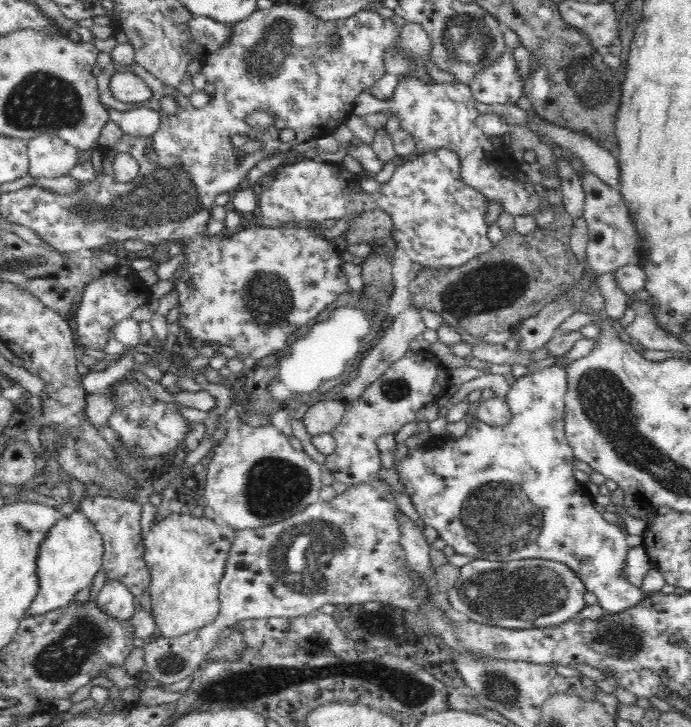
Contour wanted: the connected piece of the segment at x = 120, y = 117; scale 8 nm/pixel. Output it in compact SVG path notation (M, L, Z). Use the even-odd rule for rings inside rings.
M148 107L121 110L108 108L110 121L118 124L123 134L130 136L152 136L159 128L160 113Z

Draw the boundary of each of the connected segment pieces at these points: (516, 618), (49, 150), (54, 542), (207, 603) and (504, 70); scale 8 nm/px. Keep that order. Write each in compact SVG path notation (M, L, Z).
M472 559L461 567L461 573L455 585L448 590L449 603L454 612L462 613L466 620L495 627L526 629L558 626L575 618L586 607L584 601L586 585L574 573L572 568L560 561L548 559L524 560L484 560Z
M40 134L27 141L29 173L34 178L68 176L78 163L78 148L52 134Z
M77 508L52 525L38 550L36 564L40 588L26 612L30 617L43 615L71 604L79 591L92 585L94 576L103 566L104 541L94 523Z
M172 513L152 525L143 539L145 546L143 557L152 575L152 582L148 586L152 597L151 614L158 628L157 631L164 637L177 637L195 631L202 625L211 623L218 616L221 607L219 584L226 570L228 552L232 550L234 532L234 528L218 519L182 513Z
M512 51L481 68L470 81L474 98L484 104L517 104L526 93L526 80L519 78Z

